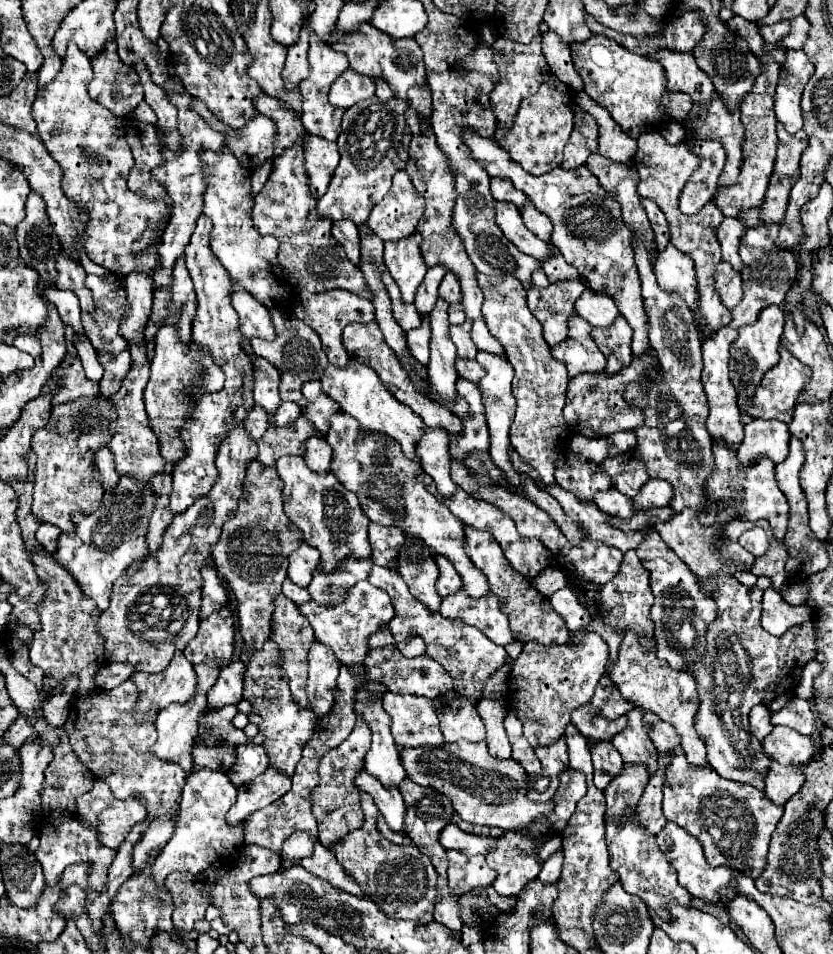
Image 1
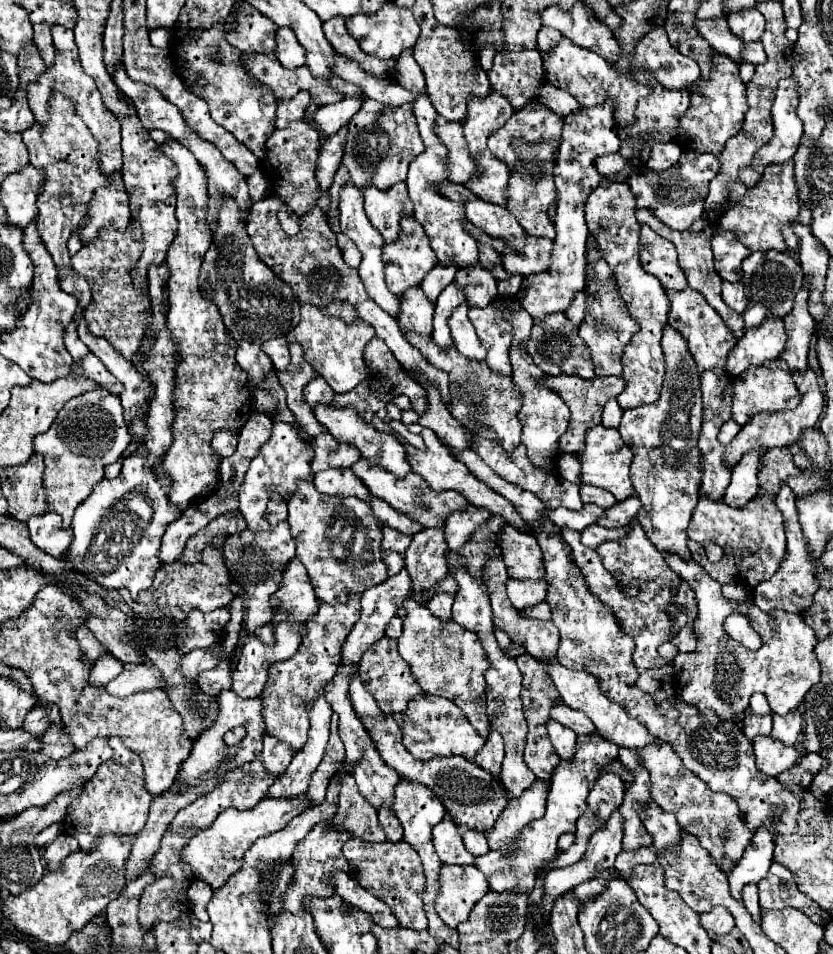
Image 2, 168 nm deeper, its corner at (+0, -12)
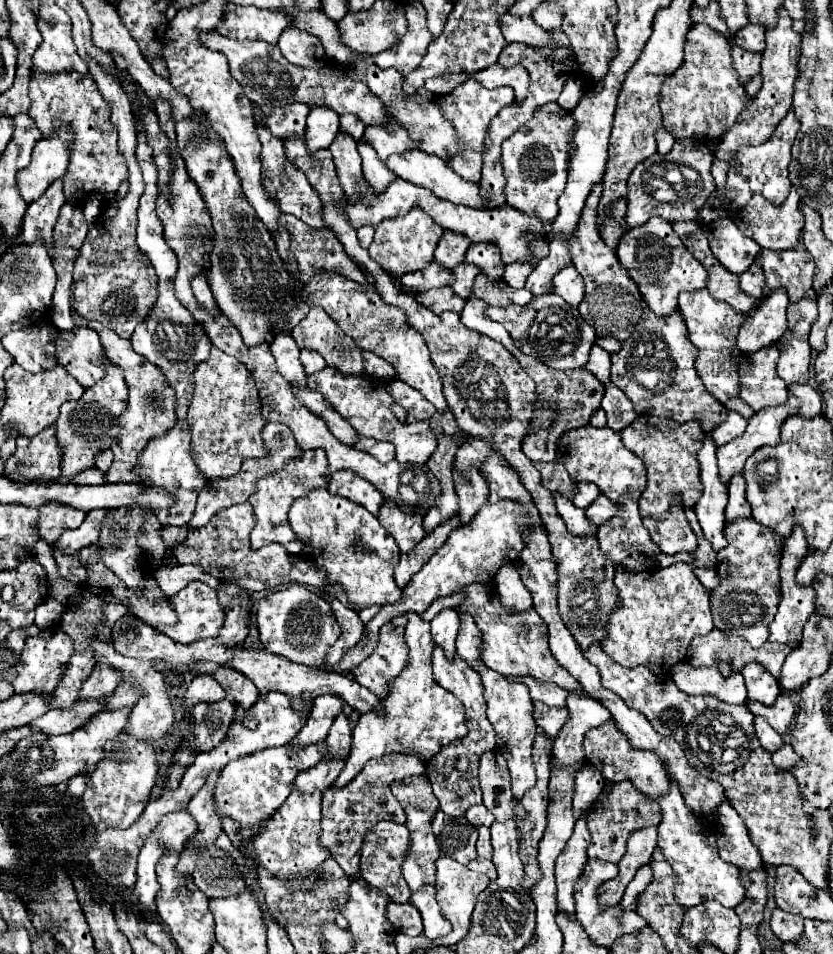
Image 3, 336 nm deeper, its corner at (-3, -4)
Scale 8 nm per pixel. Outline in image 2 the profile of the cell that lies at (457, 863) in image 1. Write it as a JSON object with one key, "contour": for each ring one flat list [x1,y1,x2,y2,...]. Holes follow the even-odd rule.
{"contour":[[441,866,439,872,439,894,435,898,435,910,441,918,447,918,447,926,449,928,457,928,461,922,467,922,471,908,475,906,475,902,479,898,483,898,483,894,489,892,487,880,485,876,475,870,475,866]]}

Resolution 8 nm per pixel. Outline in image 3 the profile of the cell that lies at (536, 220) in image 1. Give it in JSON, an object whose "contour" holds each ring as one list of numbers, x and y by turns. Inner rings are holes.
{"contour":[[556,102,540,106,532,120,516,130,502,144,502,168,504,168,504,196,506,204,516,208,526,216,540,218,542,222,552,222,558,214,556,200,566,186,568,154,570,154,570,132,574,118,568,110,560,108]]}

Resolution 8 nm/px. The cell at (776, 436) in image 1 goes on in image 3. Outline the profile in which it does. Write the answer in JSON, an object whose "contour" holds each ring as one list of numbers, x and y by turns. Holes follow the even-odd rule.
{"contour":[[738,472,728,486,728,506,726,506,726,522,734,518,744,518,750,516,750,504,746,502,746,480,744,472]]}

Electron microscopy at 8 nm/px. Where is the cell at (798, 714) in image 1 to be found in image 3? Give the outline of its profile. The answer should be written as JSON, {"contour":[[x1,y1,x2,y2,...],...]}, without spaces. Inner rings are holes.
{"contour":[[784,694,778,696,774,706,764,706,760,702,748,702,746,706,754,716,764,716,778,734,786,734,796,718,796,704]]}

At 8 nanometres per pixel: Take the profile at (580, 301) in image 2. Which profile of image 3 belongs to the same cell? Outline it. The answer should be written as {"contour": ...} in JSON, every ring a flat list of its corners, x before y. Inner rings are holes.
{"contour":[[572,264,562,268,554,276,554,294,562,296,574,308,582,302,582,298,584,298,584,282,582,282,582,276,576,272,576,268]]}

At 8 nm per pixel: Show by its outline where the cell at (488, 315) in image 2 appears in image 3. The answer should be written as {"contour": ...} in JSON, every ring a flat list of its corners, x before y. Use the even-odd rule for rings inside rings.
{"contour":[[478,274,474,280,474,296,484,300,488,306,528,304,532,300,532,294,528,290,514,290,504,280,490,282,484,274]]}

